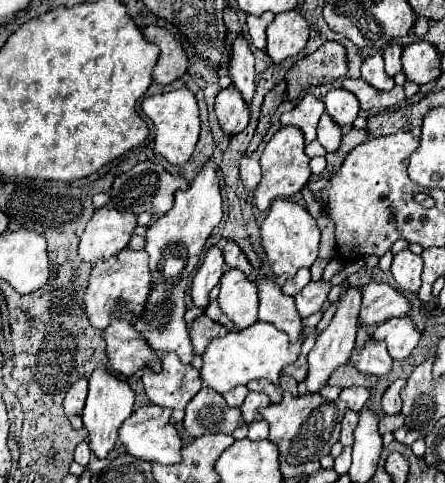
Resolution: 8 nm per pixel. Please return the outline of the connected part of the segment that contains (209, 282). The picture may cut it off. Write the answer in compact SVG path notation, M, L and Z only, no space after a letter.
M211 246L205 254L205 260L201 264L201 268L195 272L193 280L191 280L191 296L193 296L193 304L199 308L207 308L207 294L211 292L211 288L219 282L221 274L223 274L223 254L219 246Z

